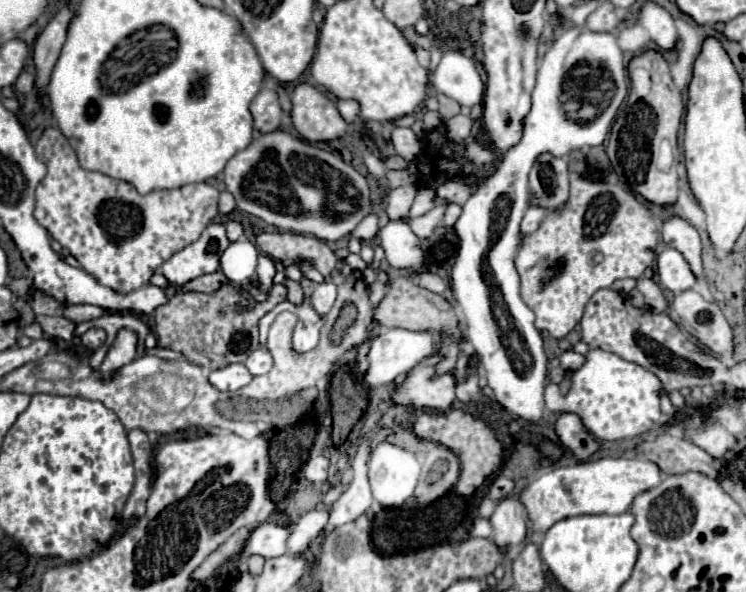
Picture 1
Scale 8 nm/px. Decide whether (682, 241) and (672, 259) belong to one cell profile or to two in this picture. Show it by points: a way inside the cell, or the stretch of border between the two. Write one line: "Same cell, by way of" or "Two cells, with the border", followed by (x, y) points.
Two cells, with the border (663, 247), (677, 249), (689, 262), (693, 273), (697, 277)

